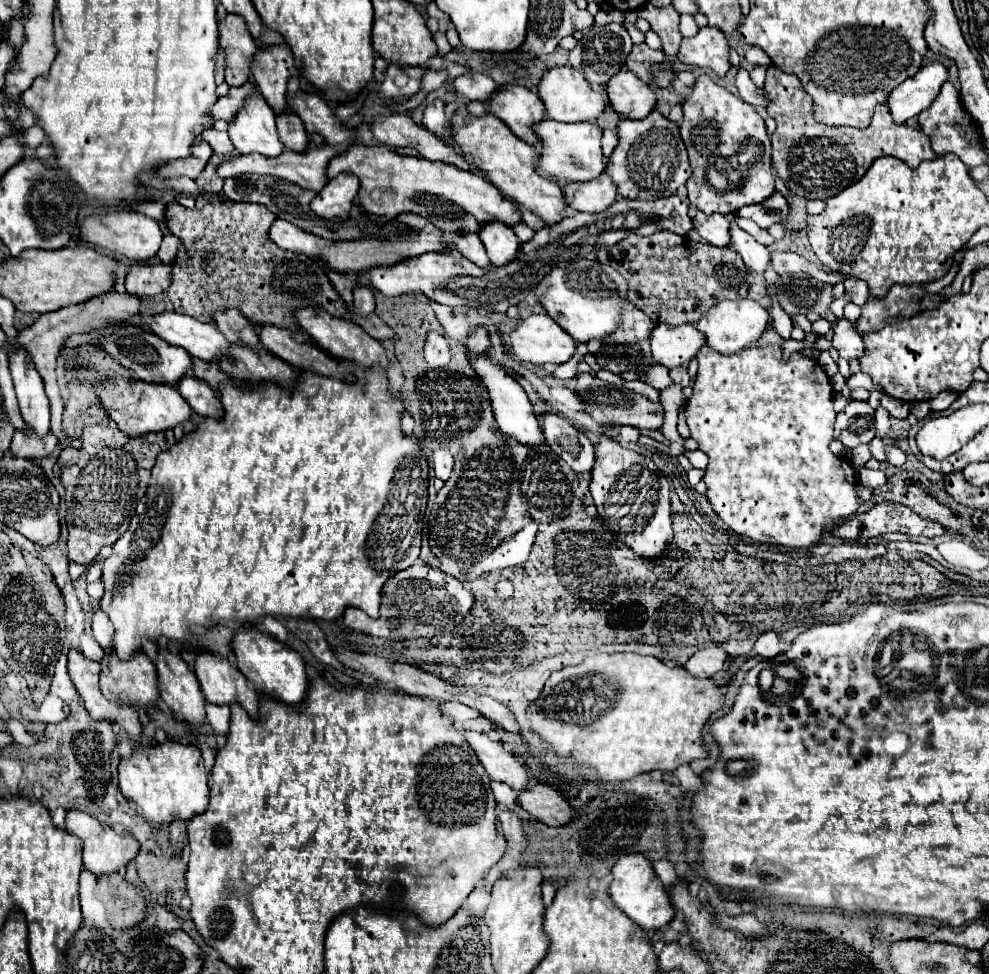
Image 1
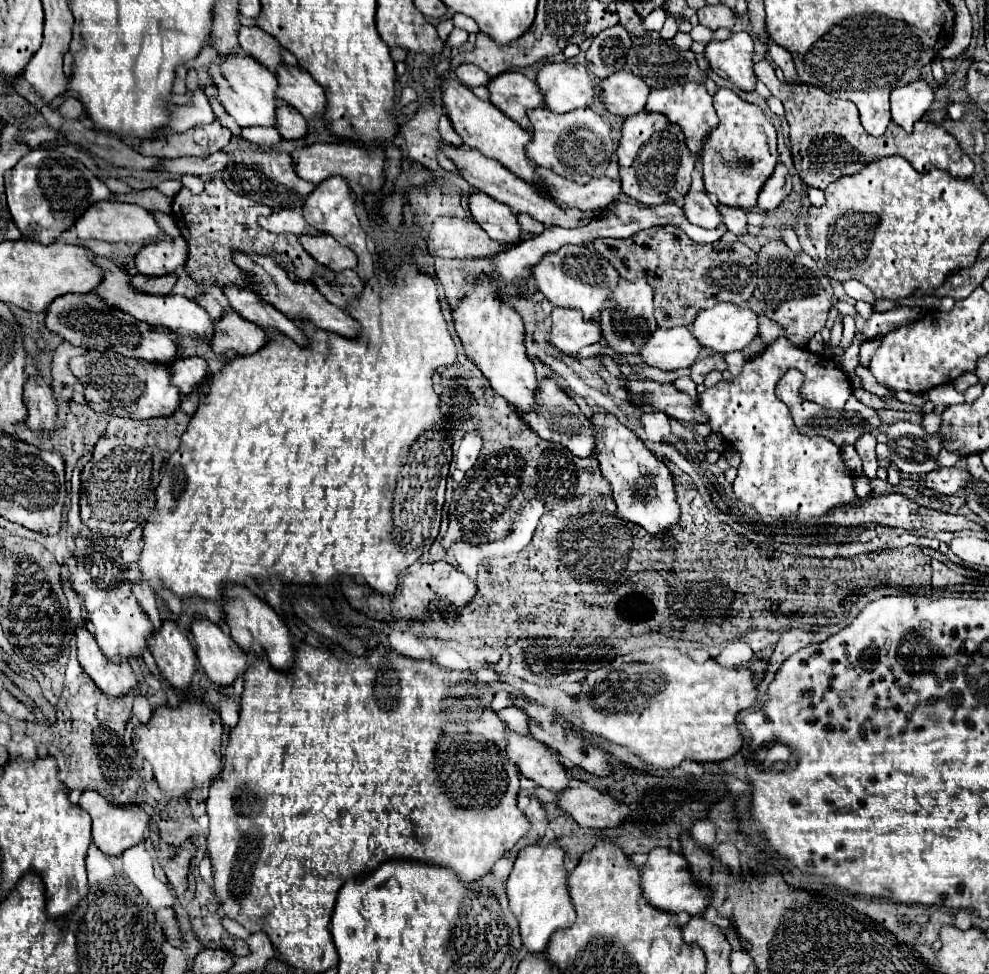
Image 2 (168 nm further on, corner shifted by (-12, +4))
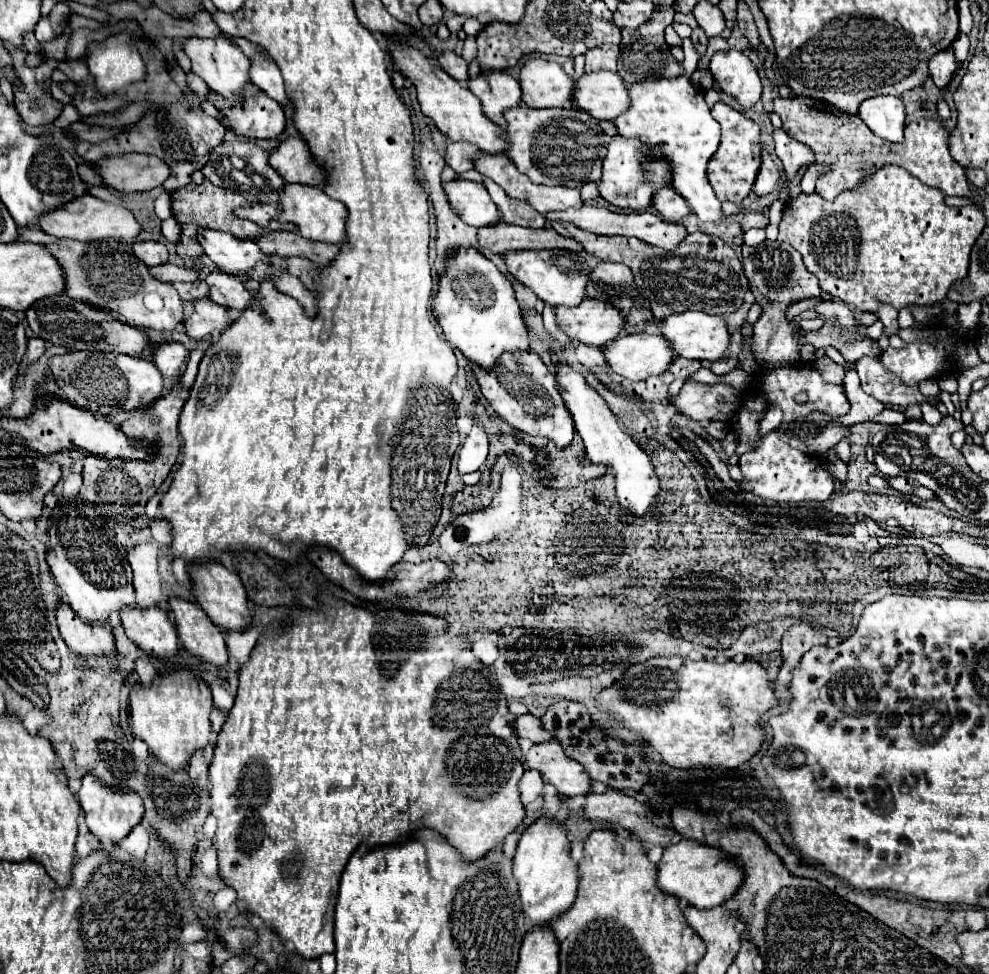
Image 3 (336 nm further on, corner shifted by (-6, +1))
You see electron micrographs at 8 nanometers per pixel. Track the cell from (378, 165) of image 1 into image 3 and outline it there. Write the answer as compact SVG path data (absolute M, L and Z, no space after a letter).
M298 136L286 138L270 152L270 166L286 180L308 186L322 186L324 170L312 160L306 142Z

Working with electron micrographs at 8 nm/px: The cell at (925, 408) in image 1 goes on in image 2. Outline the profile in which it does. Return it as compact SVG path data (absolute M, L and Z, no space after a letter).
M948 383L948 385L938 385L938 387L930 389L928 401L934 407L948 407L948 405L954 405L954 403L964 403L964 397L962 397L962 393L958 393L954 389L952 383Z

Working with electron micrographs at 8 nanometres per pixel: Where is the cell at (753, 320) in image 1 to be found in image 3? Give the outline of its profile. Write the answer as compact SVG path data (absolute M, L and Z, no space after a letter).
M688 310L682 314L668 316L668 320L654 320L654 326L668 340L670 348L674 348L674 352L686 360L720 360L730 344L726 322L720 316L710 316L706 312Z

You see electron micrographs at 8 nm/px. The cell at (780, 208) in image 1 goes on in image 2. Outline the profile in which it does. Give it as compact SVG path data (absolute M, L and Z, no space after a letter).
M780 163L758 195L758 209L768 213L776 209L790 193L792 193L792 181L786 167Z

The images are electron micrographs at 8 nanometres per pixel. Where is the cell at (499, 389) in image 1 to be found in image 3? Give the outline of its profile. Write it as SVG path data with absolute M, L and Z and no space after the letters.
M470 246L462 248L462 252L454 252L446 262L446 270L440 274L438 286L432 306L434 316L442 326L446 340L468 360L492 370L504 350L516 352L528 348L528 332L512 284L480 250Z

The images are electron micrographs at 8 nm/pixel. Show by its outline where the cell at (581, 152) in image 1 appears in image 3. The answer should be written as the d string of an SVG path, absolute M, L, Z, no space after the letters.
M520 104L518 108L506 110L504 136L508 142L506 156L514 160L518 172L526 174L534 184L582 188L586 182L598 182L602 176L602 160L606 156L604 132L600 122L584 110L534 110Z

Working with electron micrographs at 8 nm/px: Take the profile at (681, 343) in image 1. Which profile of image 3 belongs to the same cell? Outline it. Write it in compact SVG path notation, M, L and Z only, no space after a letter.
M626 334L600 346L606 364L630 380L646 380L662 374L674 354L668 342L658 334Z

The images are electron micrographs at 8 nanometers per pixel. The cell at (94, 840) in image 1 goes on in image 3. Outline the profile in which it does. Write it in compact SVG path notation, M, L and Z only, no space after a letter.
M84 776L82 778L82 788L78 792L80 806L84 808L86 814L86 824L92 834L96 834L100 840L102 836L110 838L112 842L122 840L140 820L144 814L144 804L142 798L136 792L122 792L116 788L106 788L96 776Z

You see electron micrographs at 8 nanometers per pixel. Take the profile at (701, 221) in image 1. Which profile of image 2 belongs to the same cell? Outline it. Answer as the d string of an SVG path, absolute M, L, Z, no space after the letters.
M690 193L682 207L684 207L688 221L694 225L700 225L704 229L716 229L724 225L716 205L708 199L706 193Z

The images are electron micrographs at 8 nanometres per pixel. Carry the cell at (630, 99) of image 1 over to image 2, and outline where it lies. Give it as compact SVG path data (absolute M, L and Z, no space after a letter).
M618 71L600 83L600 97L604 107L620 117L638 115L646 111L650 87L642 77L630 71Z

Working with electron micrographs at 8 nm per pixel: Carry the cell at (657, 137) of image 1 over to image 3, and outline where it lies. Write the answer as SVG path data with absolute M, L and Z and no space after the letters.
M614 136L606 146L606 158L602 162L602 178L598 192L612 206L628 210L644 210L652 204L652 194L660 188L670 186L670 166L660 158L658 148L646 148L638 138Z

